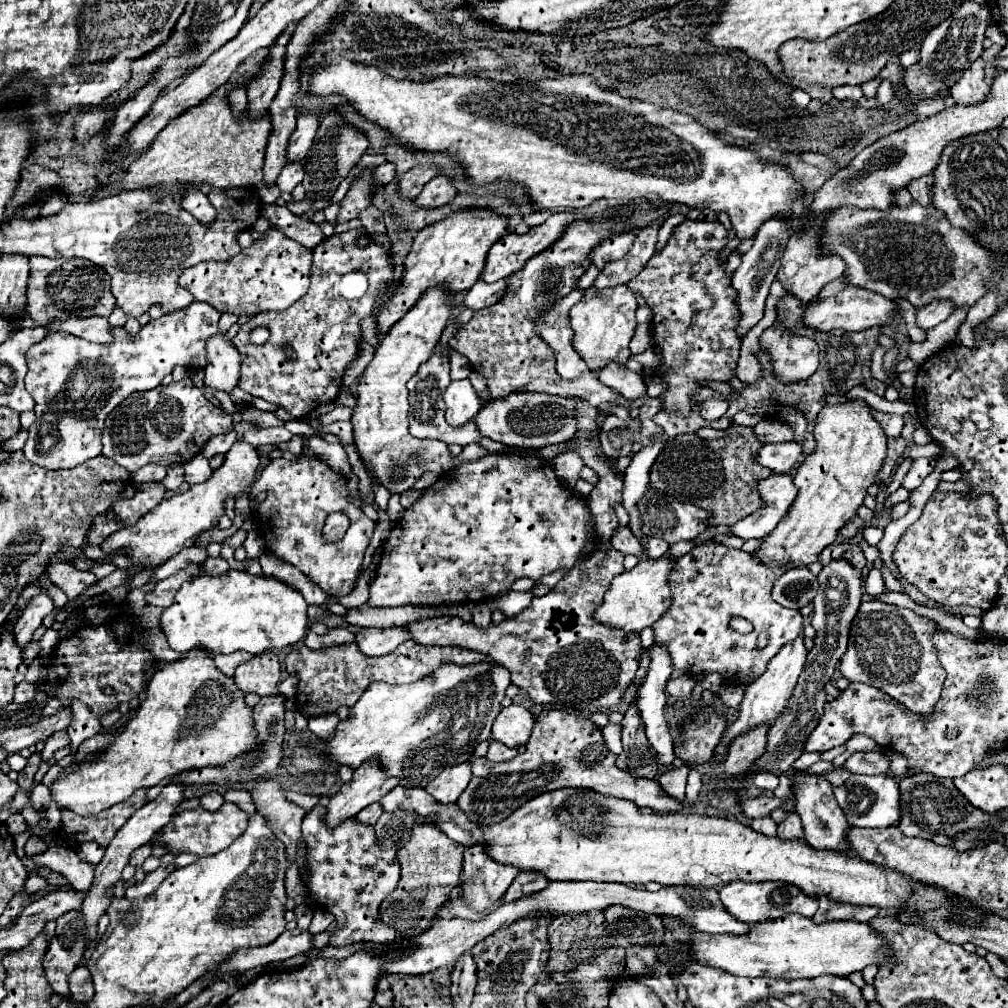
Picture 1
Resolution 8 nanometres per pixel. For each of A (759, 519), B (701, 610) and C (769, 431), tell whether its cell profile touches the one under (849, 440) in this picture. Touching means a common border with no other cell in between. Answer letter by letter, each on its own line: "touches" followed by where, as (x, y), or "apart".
A: touches (788, 508)
B: touches (773, 564)
C: apart

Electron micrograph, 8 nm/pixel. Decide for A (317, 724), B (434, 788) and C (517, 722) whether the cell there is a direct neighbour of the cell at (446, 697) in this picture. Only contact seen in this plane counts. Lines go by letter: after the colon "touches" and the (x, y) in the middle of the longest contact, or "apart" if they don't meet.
A: touches (334, 730)
B: touches (443, 769)
C: touches (493, 722)

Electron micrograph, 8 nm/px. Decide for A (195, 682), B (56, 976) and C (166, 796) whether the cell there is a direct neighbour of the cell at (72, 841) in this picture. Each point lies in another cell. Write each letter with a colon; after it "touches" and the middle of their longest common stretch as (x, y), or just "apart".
A: touches (103, 809)
B: apart
C: touches (125, 823)

